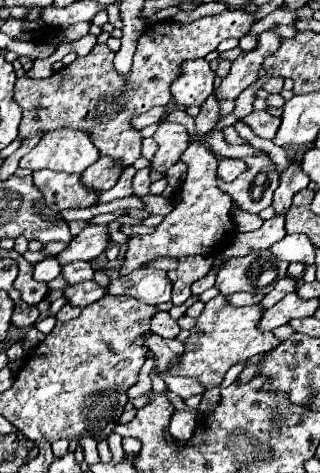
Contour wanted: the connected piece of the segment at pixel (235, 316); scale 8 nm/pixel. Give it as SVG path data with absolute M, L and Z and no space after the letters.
M217 295L205 305L203 313L199 315L197 325L191 329L191 335L185 341L185 353L181 355L179 363L171 367L171 373L197 377L205 389L221 385L223 375L231 365L247 361L249 357L259 353L269 353L281 343L273 333L259 329L259 319L263 317L263 313L265 309L259 305L233 307L223 295Z

